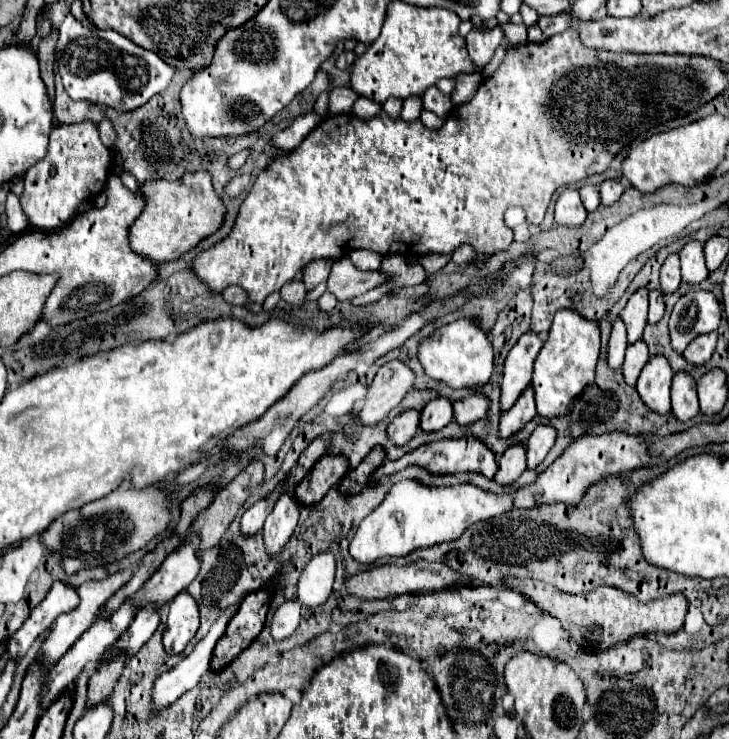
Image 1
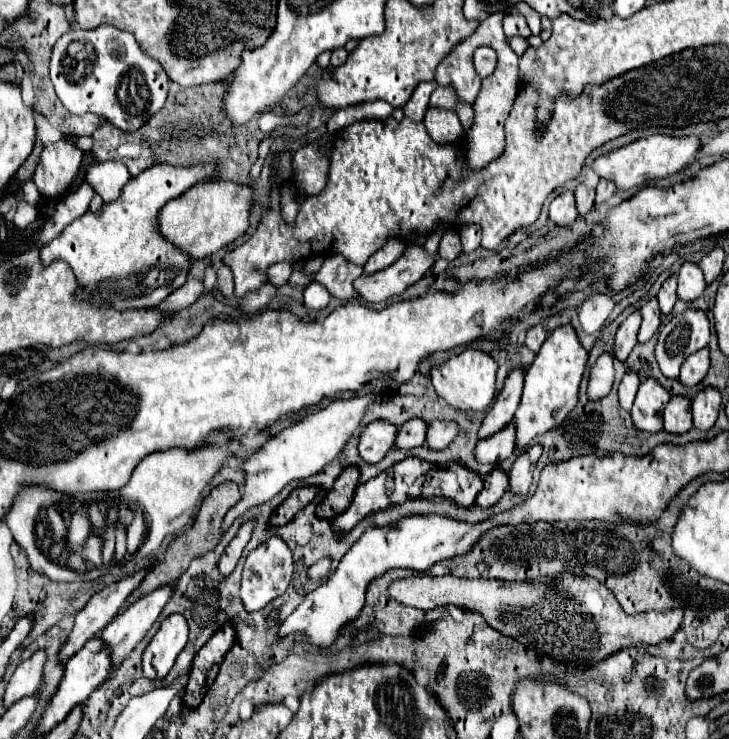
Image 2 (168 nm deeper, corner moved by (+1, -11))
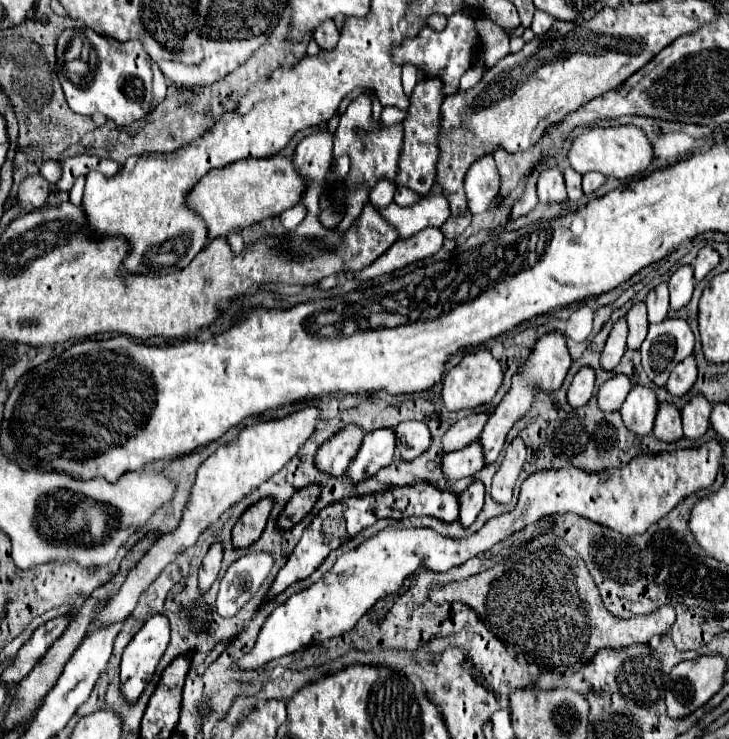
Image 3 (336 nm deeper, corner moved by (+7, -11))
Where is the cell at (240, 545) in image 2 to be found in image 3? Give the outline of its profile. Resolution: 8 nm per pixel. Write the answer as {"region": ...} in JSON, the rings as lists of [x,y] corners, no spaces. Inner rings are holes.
{"region":[[[213,543],[209,553],[205,555],[203,567],[199,571],[199,575],[201,575],[199,577],[201,591],[207,591],[215,583],[215,579],[217,579],[217,575],[221,571],[221,561],[223,561],[223,543]]]}

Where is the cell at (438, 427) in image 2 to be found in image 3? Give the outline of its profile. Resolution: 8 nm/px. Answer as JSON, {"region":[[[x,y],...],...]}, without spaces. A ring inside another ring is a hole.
{"region":[[[405,421],[395,427],[397,451],[401,459],[415,459],[431,445],[429,427],[423,421]]]}

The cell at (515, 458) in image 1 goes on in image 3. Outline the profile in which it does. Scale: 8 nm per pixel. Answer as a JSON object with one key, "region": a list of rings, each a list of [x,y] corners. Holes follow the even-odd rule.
{"region":[[[473,481],[471,487],[459,495],[459,499],[461,499],[459,521],[465,527],[469,527],[477,519],[477,515],[483,509],[483,503],[485,503],[485,485],[483,485],[483,481]]]}

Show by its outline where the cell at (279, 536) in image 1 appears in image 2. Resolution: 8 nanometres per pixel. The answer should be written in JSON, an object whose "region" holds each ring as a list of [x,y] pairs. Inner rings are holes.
{"region":[[[273,535],[265,543],[261,543],[257,549],[253,549],[243,565],[243,575],[241,575],[241,587],[239,587],[239,599],[243,603],[243,609],[253,613],[263,609],[267,603],[271,603],[275,597],[283,595],[285,589],[289,587],[293,577],[293,557],[287,547],[287,543]]]}

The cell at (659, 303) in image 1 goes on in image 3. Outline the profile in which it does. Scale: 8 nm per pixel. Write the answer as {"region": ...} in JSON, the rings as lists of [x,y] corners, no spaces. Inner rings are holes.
{"region":[[[635,303],[631,307],[631,311],[627,313],[627,323],[629,323],[629,335],[627,335],[627,347],[629,349],[639,349],[641,343],[645,341],[645,335],[647,335],[647,327],[649,327],[649,321],[647,321],[647,309],[645,309],[645,303]]]}

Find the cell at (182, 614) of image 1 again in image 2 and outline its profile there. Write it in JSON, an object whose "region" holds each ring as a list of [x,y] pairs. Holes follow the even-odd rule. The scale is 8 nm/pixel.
{"region":[[[179,613],[169,615],[161,623],[159,631],[151,637],[141,657],[141,669],[147,679],[165,677],[171,671],[177,655],[183,651],[187,643],[187,633],[189,633],[187,621]]]}

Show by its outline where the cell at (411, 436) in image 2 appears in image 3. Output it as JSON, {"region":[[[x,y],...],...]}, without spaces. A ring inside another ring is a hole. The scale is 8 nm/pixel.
{"region":[[[393,429],[367,433],[359,455],[355,457],[355,463],[351,463],[351,471],[347,471],[347,477],[351,481],[361,481],[363,477],[375,475],[381,467],[387,467],[395,455],[395,441],[397,437]]]}

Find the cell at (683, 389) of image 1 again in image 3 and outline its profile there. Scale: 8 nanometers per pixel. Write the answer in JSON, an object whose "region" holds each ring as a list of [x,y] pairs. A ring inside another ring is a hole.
{"region":[[[661,403],[653,435],[661,441],[679,441],[683,437],[683,425],[681,425],[681,411],[673,403]]]}

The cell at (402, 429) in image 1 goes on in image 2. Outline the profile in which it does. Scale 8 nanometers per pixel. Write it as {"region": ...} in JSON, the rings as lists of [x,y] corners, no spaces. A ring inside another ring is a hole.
{"region":[[[371,421],[359,435],[357,451],[363,461],[379,463],[393,447],[397,427],[385,421]]]}

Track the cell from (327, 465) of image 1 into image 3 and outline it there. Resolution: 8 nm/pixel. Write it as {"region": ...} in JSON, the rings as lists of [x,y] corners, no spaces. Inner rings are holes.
{"region":[[[261,499],[239,517],[239,521],[233,527],[233,545],[235,547],[249,547],[251,543],[255,543],[261,537],[273,505],[275,505],[273,499]]]}

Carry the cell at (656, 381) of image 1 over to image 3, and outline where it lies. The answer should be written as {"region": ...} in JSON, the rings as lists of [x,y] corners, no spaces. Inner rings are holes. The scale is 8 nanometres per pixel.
{"region":[[[635,385],[621,405],[623,423],[635,435],[647,435],[653,429],[653,419],[657,413],[657,397],[651,389],[643,385]]]}

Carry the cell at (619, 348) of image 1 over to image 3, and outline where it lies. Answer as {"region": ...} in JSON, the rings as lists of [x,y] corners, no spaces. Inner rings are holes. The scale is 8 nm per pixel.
{"region":[[[581,367],[573,377],[573,383],[567,393],[567,401],[571,407],[579,409],[589,403],[595,391],[595,371],[591,367]]]}

